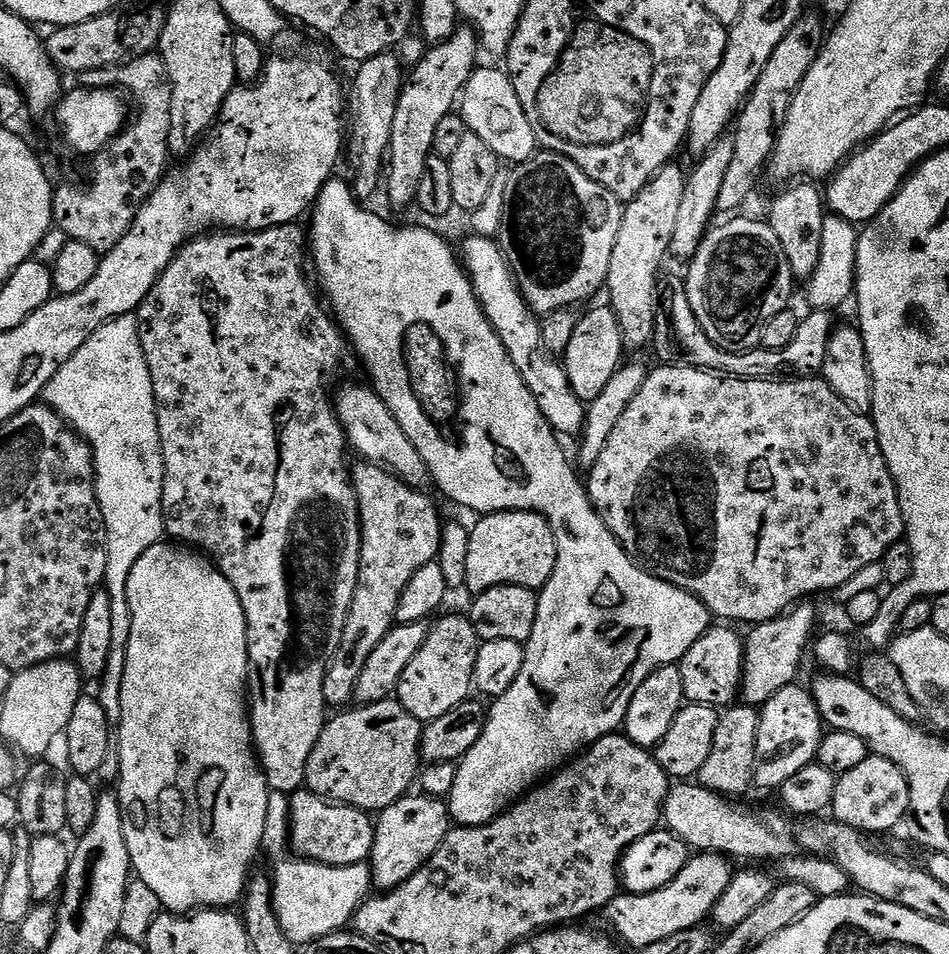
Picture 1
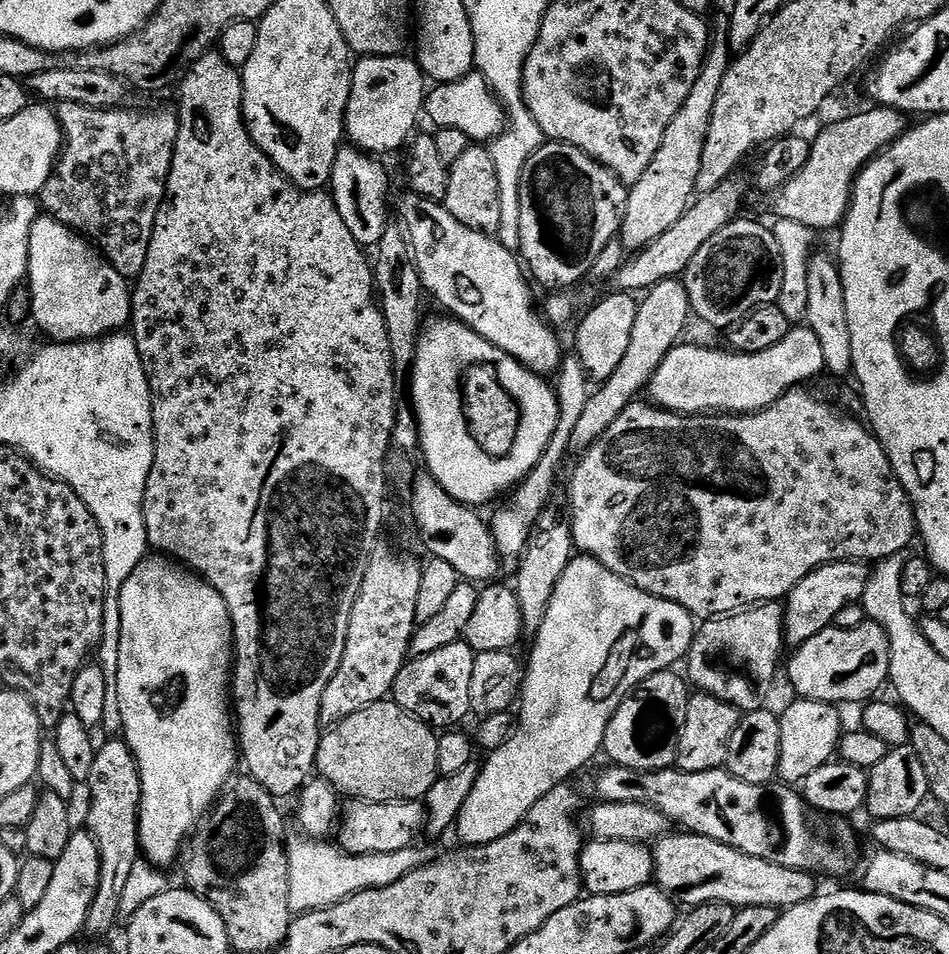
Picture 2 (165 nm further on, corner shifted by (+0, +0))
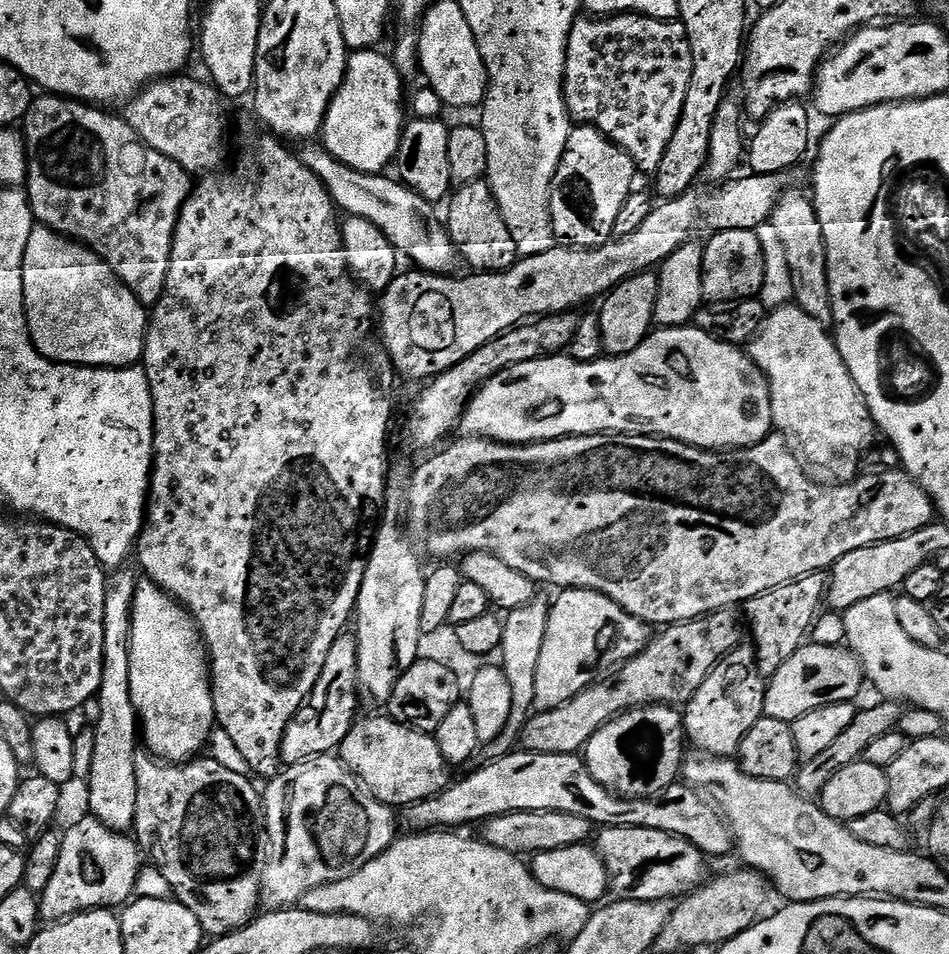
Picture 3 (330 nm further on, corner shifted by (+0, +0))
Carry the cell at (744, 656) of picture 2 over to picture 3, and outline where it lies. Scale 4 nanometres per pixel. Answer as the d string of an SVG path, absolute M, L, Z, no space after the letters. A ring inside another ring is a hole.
M815 572L747 601L748 624L756 639L756 663L760 665L760 671L765 677L771 678L778 666L782 666L782 662L786 662L786 658L790 658L805 643L825 603L828 579L824 572Z

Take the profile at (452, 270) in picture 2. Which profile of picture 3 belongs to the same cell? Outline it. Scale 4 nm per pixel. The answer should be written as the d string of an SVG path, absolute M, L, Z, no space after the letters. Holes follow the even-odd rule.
M316 142L303 145L298 157L316 177L326 186L333 205L340 210L345 208L348 216L362 216L370 221L392 243L393 248L401 257L409 256L417 269L433 274L444 274L449 271L452 259L458 253L448 236L448 229L443 223L435 224L428 220L433 205L414 194L404 184L397 182L391 175L362 173L349 168L329 154ZM389 176L389 177L388 177Z

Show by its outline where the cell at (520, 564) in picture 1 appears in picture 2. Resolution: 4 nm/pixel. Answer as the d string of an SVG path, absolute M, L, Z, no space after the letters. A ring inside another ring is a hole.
M574 354L565 355L560 363L560 371L554 377L554 391L558 402L558 422L542 458L530 470L530 474L511 493L508 505L497 514L491 517L490 527L492 537L496 543L496 553L501 561L519 561L528 548L528 539L532 537L532 530L540 519L544 509L549 507L552 491L556 488L556 479L560 476L560 467L564 464L564 459L570 456L570 434L574 434L574 425L578 422L578 417L582 415L582 410L586 410L586 402L590 395L590 381L582 362Z

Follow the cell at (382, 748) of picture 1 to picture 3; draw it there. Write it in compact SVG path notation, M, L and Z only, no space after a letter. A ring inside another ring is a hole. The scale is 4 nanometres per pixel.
M387 714L363 720L353 724L350 734L346 734L338 756L372 795L389 806L407 806L437 796L448 787L450 765L444 759L435 735L399 724Z

